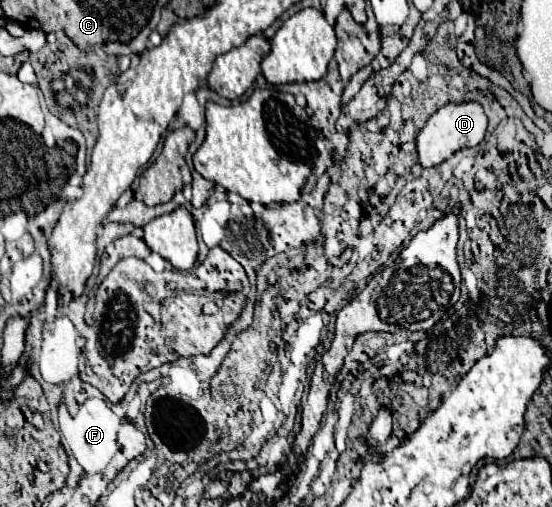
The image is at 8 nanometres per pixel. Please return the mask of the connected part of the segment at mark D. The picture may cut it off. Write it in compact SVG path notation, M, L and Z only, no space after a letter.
M465 102L465 104L445 104L439 108L423 126L423 130L417 136L417 152L419 152L419 164L423 168L439 166L447 158L451 158L457 150L473 148L477 146L487 134L487 116L483 108L477 102Z

